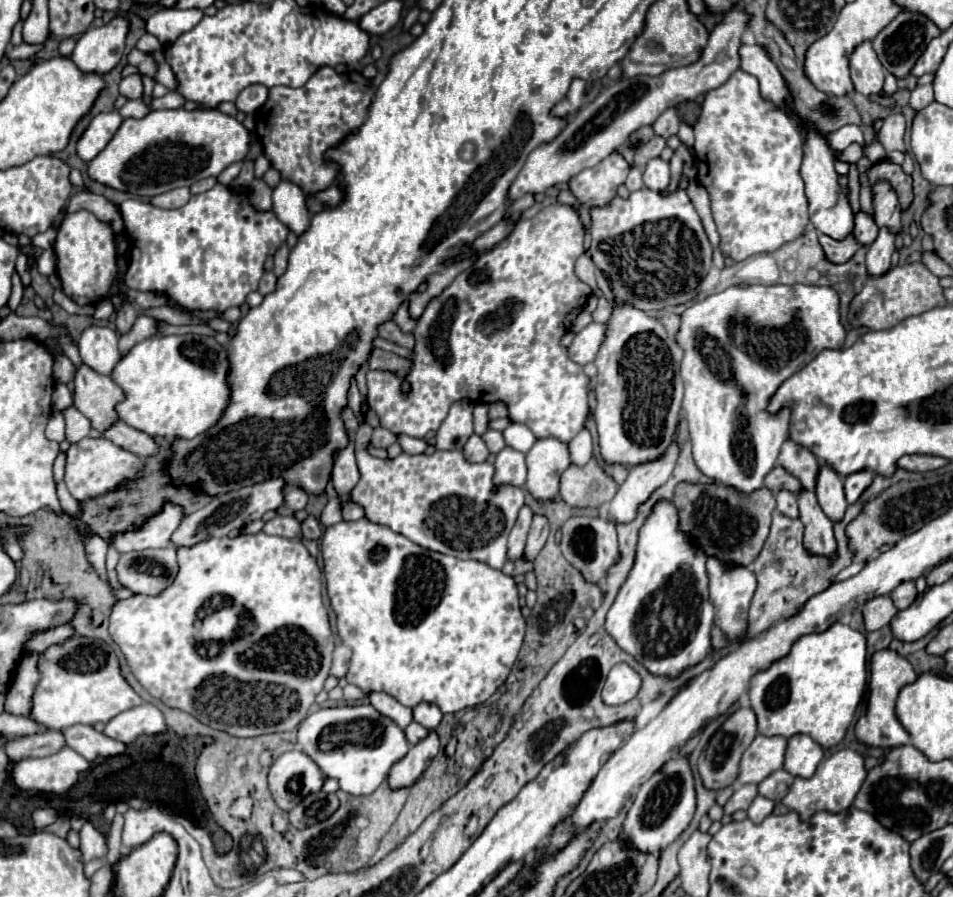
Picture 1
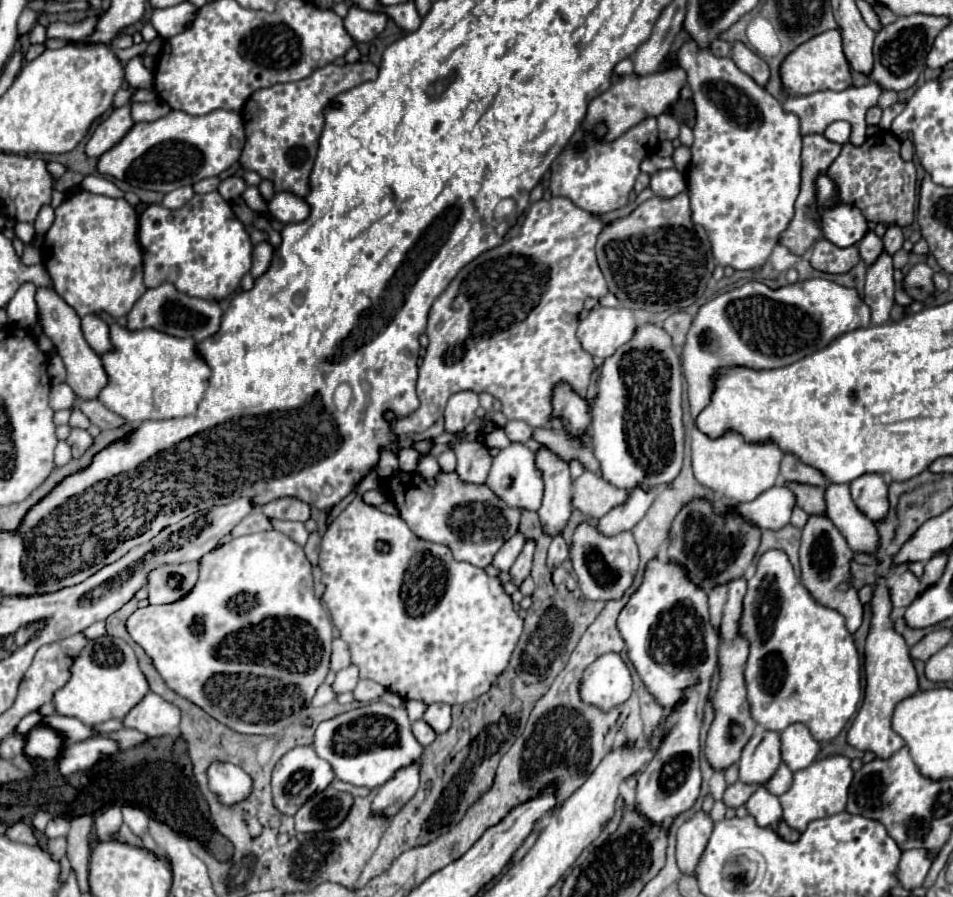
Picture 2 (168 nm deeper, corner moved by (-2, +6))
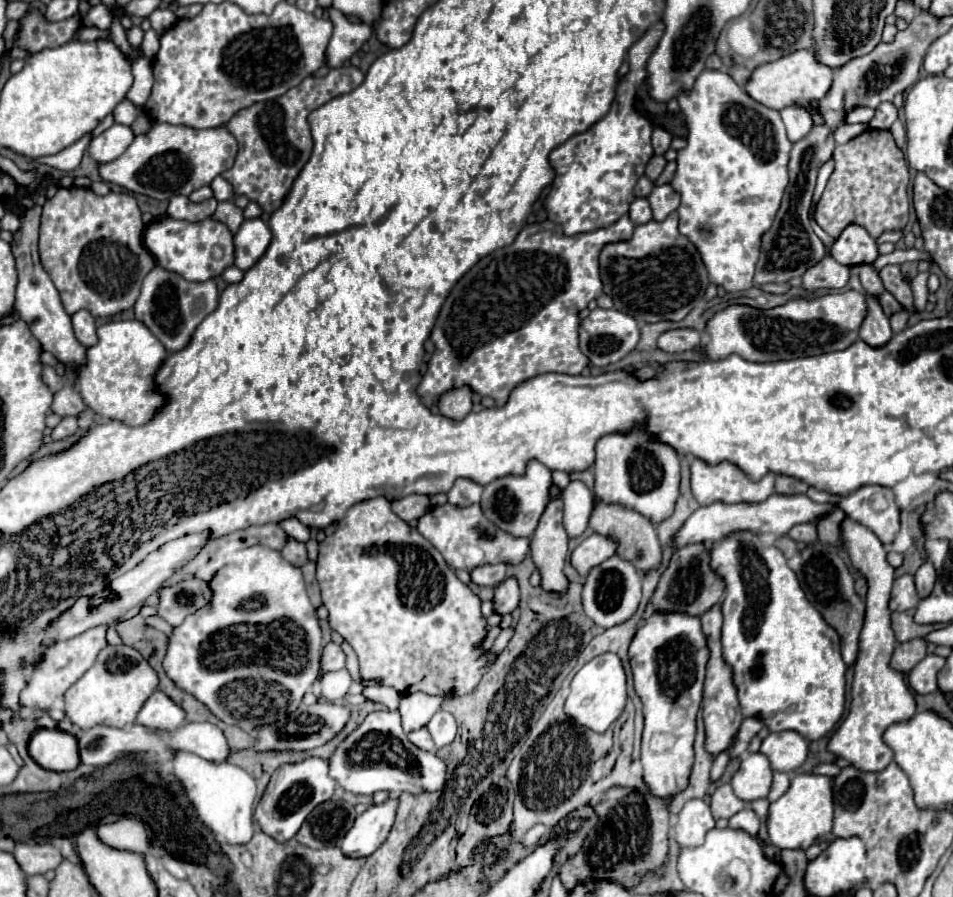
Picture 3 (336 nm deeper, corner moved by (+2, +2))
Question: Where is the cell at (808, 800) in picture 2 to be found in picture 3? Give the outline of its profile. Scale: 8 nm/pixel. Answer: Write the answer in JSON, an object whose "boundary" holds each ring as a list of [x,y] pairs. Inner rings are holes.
{"boundary":[[[796,774],[784,796],[770,804],[768,836],[776,848],[802,848],[808,850],[816,838],[832,834],[834,824],[834,798],[832,778],[822,774]]]}

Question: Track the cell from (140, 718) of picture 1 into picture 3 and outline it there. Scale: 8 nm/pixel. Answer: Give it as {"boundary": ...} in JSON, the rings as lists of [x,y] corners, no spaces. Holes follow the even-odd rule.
{"boundary":[[[156,690],[142,706],[142,710],[136,716],[136,724],[146,726],[150,730],[162,730],[162,732],[174,732],[184,724],[184,710],[176,706],[164,692]]]}

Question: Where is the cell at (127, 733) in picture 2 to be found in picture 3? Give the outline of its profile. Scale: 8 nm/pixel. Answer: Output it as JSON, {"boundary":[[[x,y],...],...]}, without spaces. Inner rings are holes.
{"boundary":[[[176,752],[174,754],[174,774],[186,790],[186,796],[194,804],[198,818],[214,832],[218,842],[228,844],[246,844],[254,834],[254,796],[256,782],[254,778],[230,764],[230,762],[206,762],[206,758],[198,758],[196,754]]]}

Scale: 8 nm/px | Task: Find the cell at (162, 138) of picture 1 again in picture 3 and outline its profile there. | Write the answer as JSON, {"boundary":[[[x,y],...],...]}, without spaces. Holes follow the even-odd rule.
{"boundary":[[[154,122],[146,134],[134,138],[122,156],[108,164],[100,164],[100,178],[156,200],[168,200],[174,194],[190,196],[200,186],[210,184],[216,176],[230,170],[236,152],[236,138],[226,130],[226,126],[194,130],[190,126]]]}

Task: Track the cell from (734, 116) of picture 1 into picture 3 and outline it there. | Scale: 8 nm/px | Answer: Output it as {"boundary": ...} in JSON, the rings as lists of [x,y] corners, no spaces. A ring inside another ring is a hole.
{"boundary":[[[702,70],[694,86],[690,90],[682,90],[678,102],[688,126],[688,146],[678,152],[678,170],[670,182],[682,196],[678,208],[680,232],[688,236],[698,248],[710,282],[724,286],[728,292],[748,290],[754,284],[762,234],[770,230],[790,180],[788,160],[792,142],[786,136],[780,114],[760,102],[754,102],[728,72]]]}

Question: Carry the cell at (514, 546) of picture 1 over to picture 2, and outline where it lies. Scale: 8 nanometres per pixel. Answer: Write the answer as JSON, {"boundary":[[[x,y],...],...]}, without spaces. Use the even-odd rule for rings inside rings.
{"boundary":[[[518,532],[514,538],[510,538],[510,540],[498,550],[498,554],[496,554],[494,560],[492,560],[492,566],[498,568],[498,570],[502,570],[502,572],[508,572],[510,566],[514,564],[514,560],[518,558],[522,546],[524,546],[524,538],[522,538],[522,534]]]}

